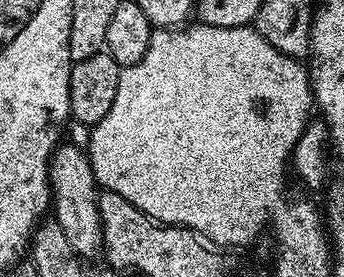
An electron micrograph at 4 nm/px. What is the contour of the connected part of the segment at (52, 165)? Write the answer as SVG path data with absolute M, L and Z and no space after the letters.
M70 144L58 145L49 158L49 189L51 191L51 214L63 228L71 248L82 259L88 260L92 254L101 254L101 221L97 196L99 187L95 172L89 163L89 155L84 149Z

